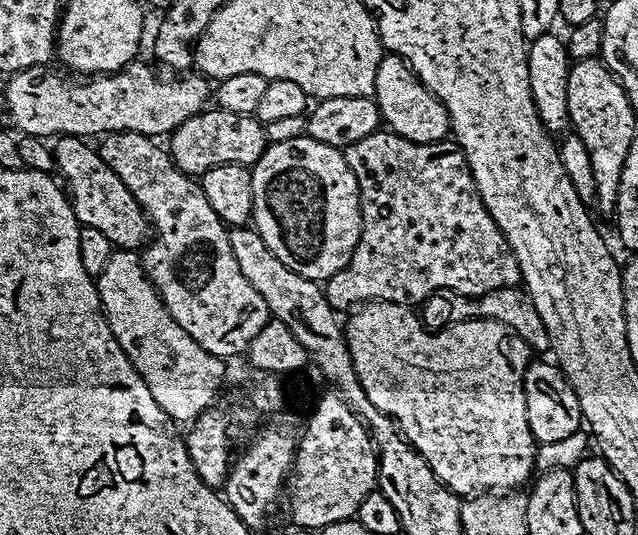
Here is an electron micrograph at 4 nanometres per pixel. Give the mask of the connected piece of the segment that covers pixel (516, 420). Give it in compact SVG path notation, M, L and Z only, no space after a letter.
M389 301L363 302L359 307L353 308L348 315L348 322L345 320L342 325L344 338L348 343L354 371L357 372L357 377L365 389L366 395L378 411L392 418L405 441L408 441L420 453L422 459L429 464L431 471L446 488L451 489L457 495L476 495L481 491L512 491L508 489L522 484L524 480L527 482L533 476L532 460L536 457L538 443L532 438L530 425L526 419L524 387L518 380L518 369L516 373L516 365L512 362L514 338L505 325L487 319L471 319L455 322L440 332L432 332L425 329L419 316L409 306L390 303Z

